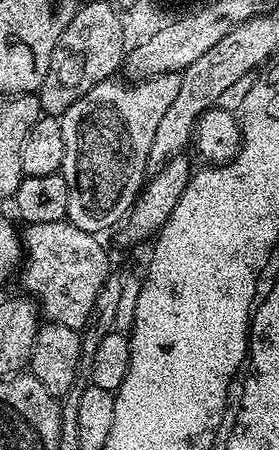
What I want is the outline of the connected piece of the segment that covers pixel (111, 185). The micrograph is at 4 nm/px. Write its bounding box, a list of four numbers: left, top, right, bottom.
[59,79,167,235]

